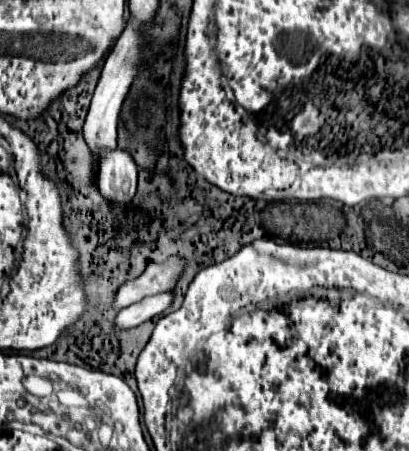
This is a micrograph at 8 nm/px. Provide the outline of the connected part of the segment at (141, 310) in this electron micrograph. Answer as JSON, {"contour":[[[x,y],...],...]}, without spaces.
{"contour":[[[165,291],[165,293],[149,295],[145,299],[141,299],[139,303],[133,303],[133,305],[121,309],[117,315],[119,329],[131,329],[131,327],[137,327],[137,325],[161,315],[163,311],[167,311],[171,307],[173,299],[175,299],[175,293]]]}

